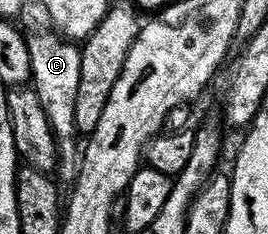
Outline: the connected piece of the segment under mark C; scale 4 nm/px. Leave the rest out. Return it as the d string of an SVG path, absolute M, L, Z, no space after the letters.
M53 28L38 29L26 37L28 59L30 60L29 84L40 95L44 113L58 140L57 172L62 172L66 183L73 182L80 160L80 145L74 142L79 132L76 127L76 90L80 87L81 48L75 42L65 38Z

